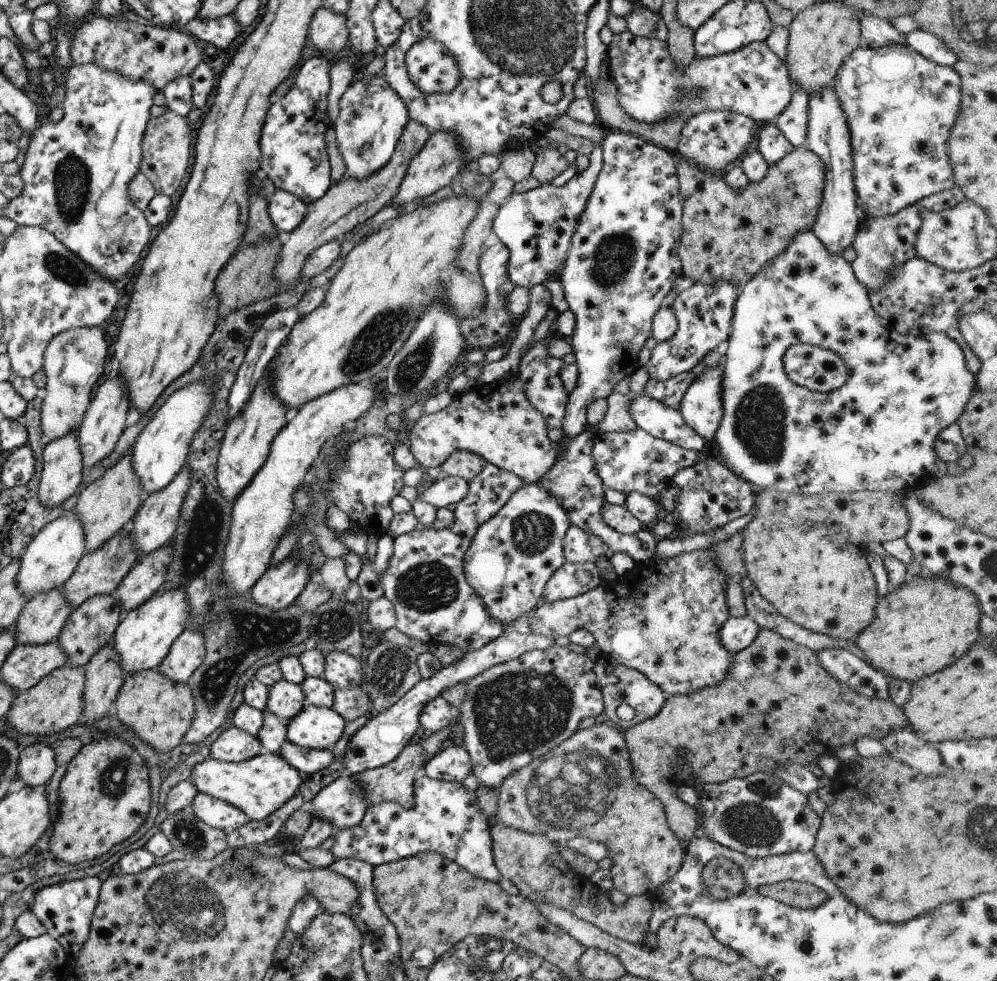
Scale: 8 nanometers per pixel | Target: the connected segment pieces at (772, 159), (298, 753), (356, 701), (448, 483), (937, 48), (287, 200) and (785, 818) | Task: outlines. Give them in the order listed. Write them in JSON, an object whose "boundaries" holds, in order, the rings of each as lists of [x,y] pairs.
{"boundaries":[[[[774,123],[760,125],[755,134],[754,147],[761,154],[767,166],[773,166],[779,162],[783,156],[787,156],[794,148],[792,144],[785,140],[785,137]]],[[[287,740],[281,744],[278,755],[302,776],[326,769],[331,764],[331,760],[334,760],[331,748],[304,749]]],[[[360,686],[346,688],[345,690],[335,688],[332,690],[331,708],[335,710],[346,723],[358,716],[368,715],[370,700],[367,694],[361,690]]],[[[444,476],[437,478],[431,485],[417,496],[415,500],[426,502],[434,507],[445,507],[447,504],[455,504],[467,494],[468,484],[459,476]]],[[[920,28],[906,33],[905,43],[917,54],[935,62],[935,64],[952,67],[957,62],[957,56],[948,46],[943,44],[942,40],[939,40],[930,32],[922,31]]],[[[275,189],[266,201],[267,214],[277,230],[290,233],[305,216],[307,205],[287,191]]],[[[755,772],[745,776],[745,778],[729,778],[719,783],[707,783],[698,778],[694,789],[697,793],[696,820],[699,820],[698,829],[700,829],[698,833],[703,833],[707,838],[718,842],[721,846],[737,851],[749,858],[765,858],[789,852],[807,852],[807,850],[812,850],[817,829],[820,826],[820,815],[815,814],[814,810],[810,809],[806,795],[791,788],[773,773]]]]}

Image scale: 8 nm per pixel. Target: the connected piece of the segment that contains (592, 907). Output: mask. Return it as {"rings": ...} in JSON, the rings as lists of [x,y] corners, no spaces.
{"rings":[[[503,824],[490,825],[492,857],[495,868],[503,878],[515,885],[519,895],[534,903],[551,904],[567,910],[577,918],[589,922],[603,932],[634,945],[646,945],[650,941],[647,933],[652,903],[645,895],[633,895],[627,902],[615,905],[609,901],[603,890],[576,873],[558,854],[562,845],[554,843],[546,835],[520,831]]]}

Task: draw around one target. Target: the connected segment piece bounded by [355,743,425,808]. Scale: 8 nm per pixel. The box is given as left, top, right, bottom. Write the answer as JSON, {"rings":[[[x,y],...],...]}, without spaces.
{"rings":[[[405,744],[391,762],[355,775],[357,780],[361,780],[367,805],[393,800],[399,802],[399,806],[411,806],[413,782],[425,763],[422,754],[420,744]]]}

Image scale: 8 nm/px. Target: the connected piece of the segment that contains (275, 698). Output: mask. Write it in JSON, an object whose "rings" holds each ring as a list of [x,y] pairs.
{"rings":[[[278,680],[268,687],[266,712],[283,722],[291,720],[305,705],[305,698],[300,685],[291,684],[286,680]]]}

